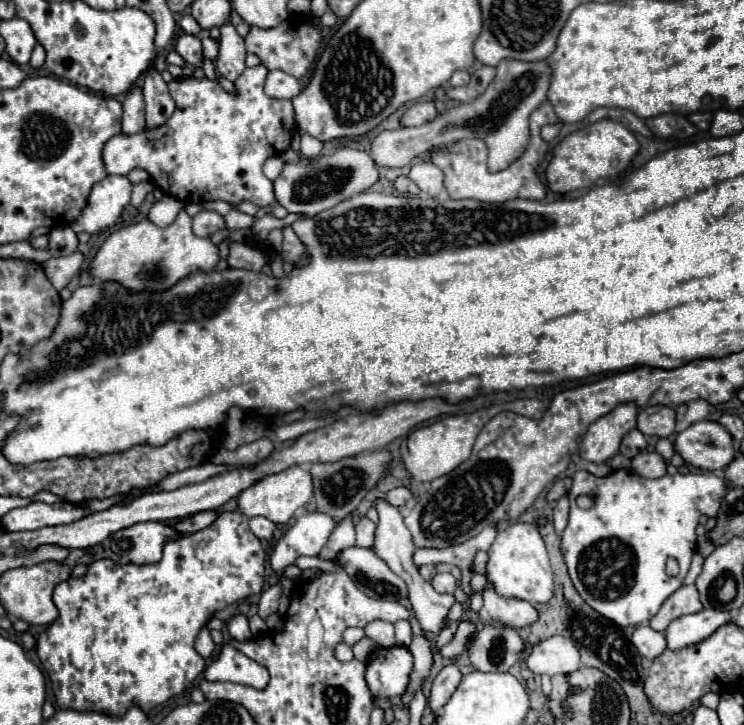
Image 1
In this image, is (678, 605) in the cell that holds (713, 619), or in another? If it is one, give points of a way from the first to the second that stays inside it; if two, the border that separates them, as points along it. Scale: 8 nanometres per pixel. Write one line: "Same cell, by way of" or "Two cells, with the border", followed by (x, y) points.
Two cells, with the border (665, 633), (667, 627), (676, 618), (695, 614), (703, 609)

